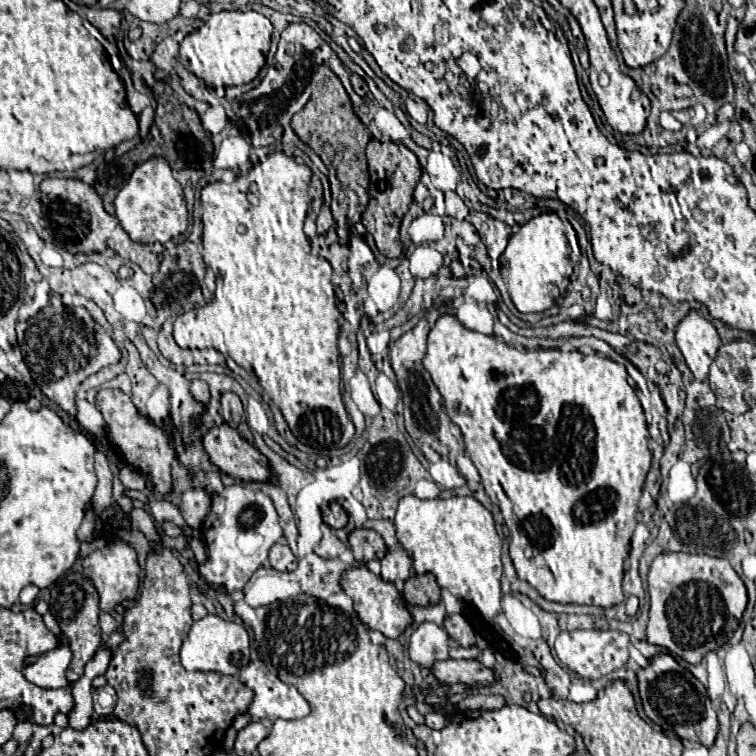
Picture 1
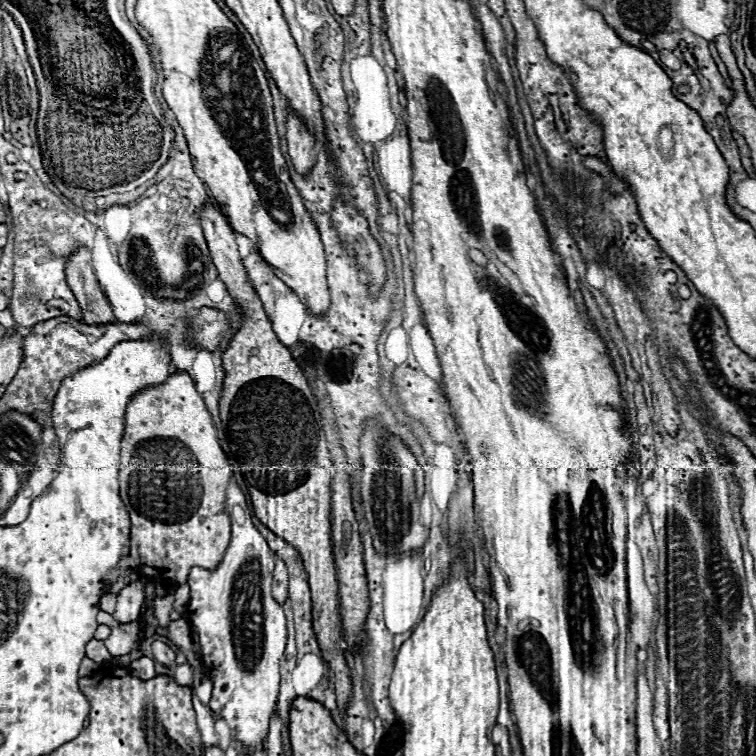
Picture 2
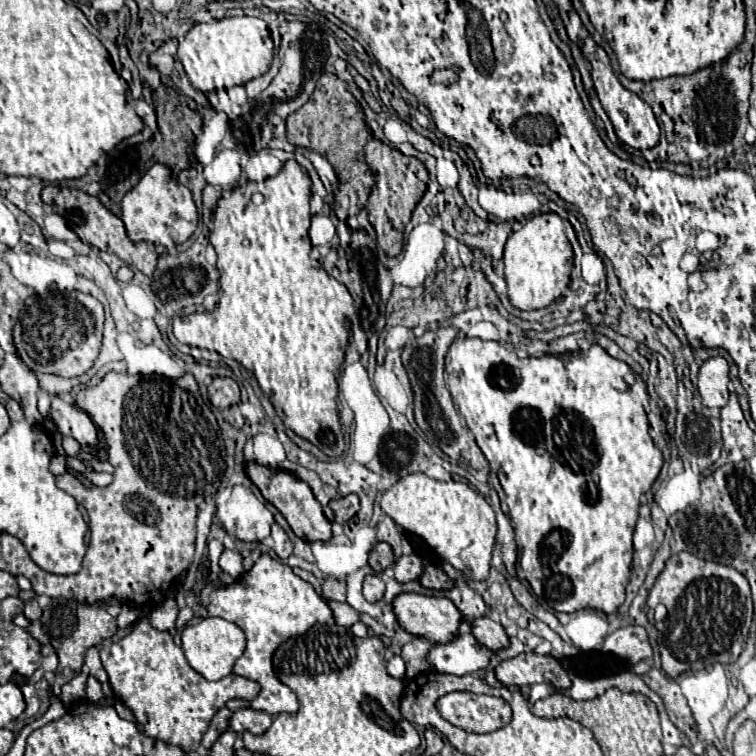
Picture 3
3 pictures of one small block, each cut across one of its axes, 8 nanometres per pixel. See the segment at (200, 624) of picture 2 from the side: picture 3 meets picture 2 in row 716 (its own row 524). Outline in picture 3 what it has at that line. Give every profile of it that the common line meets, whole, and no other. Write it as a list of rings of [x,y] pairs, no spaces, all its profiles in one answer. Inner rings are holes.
[[[234,486],[232,496],[218,510],[218,522],[238,540],[262,542],[266,536],[270,536],[274,516],[250,488]]]

